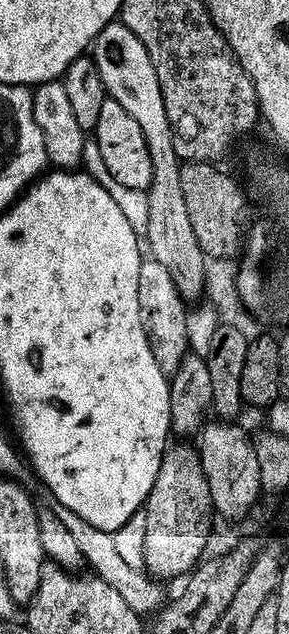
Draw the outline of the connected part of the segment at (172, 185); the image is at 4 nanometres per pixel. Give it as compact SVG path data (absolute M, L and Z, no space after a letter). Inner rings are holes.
M121 21L109 22L105 29L101 29L101 33L97 33L93 58L97 73L101 73L103 87L107 90L107 98L117 101L121 109L125 109L125 113L129 113L129 117L141 125L141 133L145 133L145 145L149 145L153 177L151 186L146 190L149 221L145 243L151 246L150 258L161 261L161 265L169 269L169 277L173 277L173 285L177 285L180 297L184 301L191 301L203 291L207 263L197 237L194 236L193 226L190 225L189 209L182 195L179 176L181 161L173 149L173 133L169 117L165 117L165 101L161 97L161 85L157 81L153 61L149 61L149 53L145 45L141 45L141 37L137 37L137 33L133 33L133 29Z

